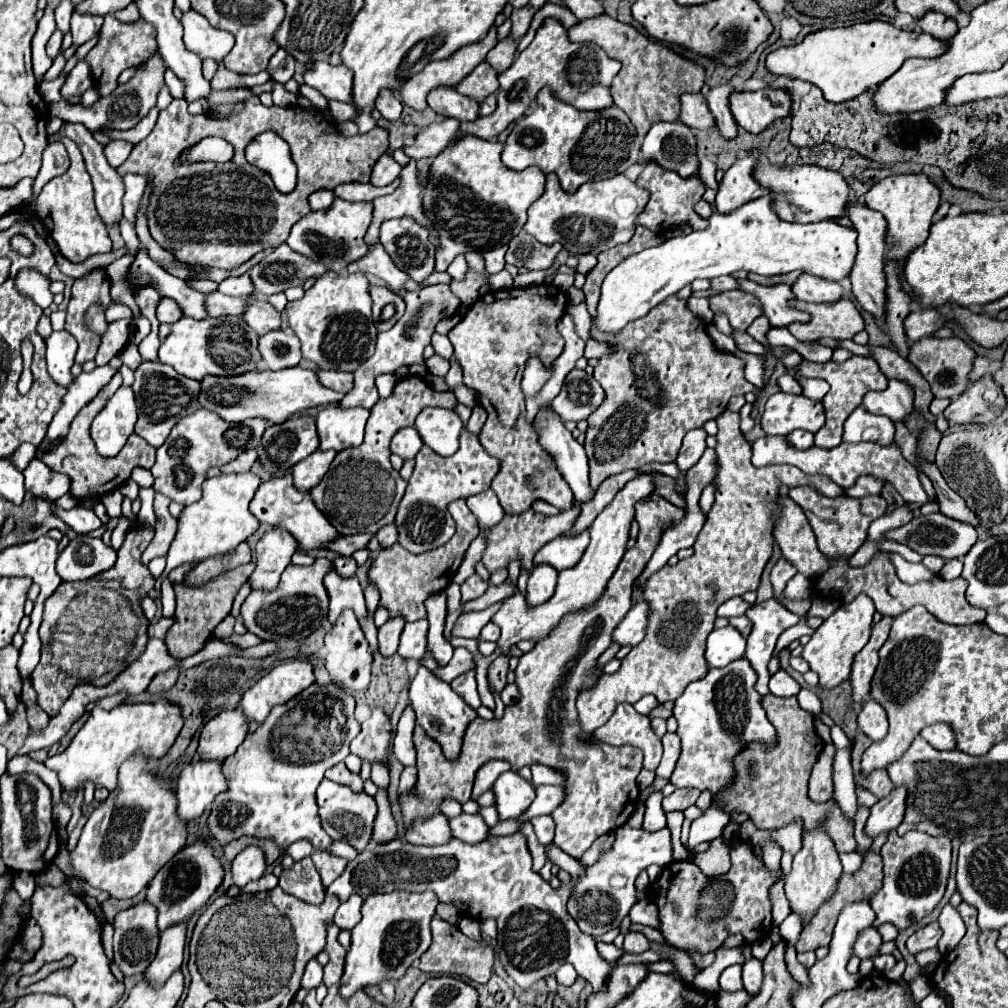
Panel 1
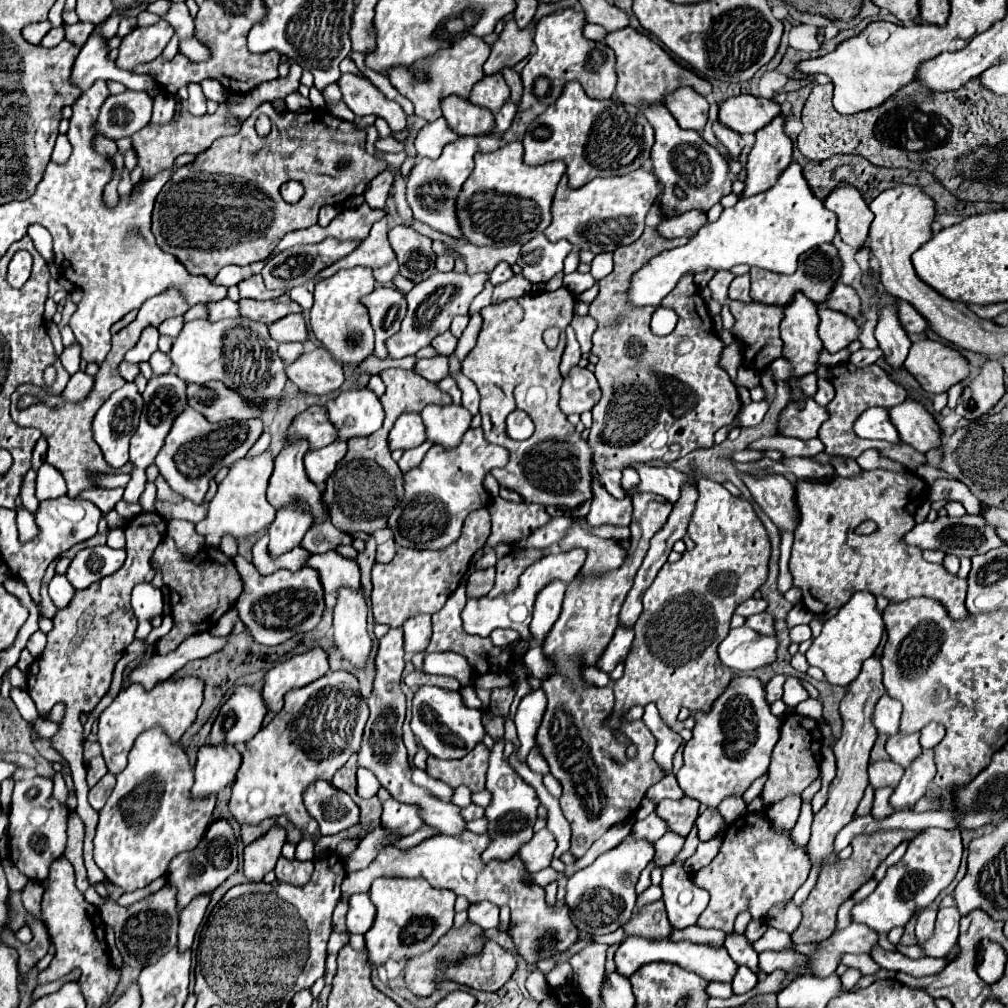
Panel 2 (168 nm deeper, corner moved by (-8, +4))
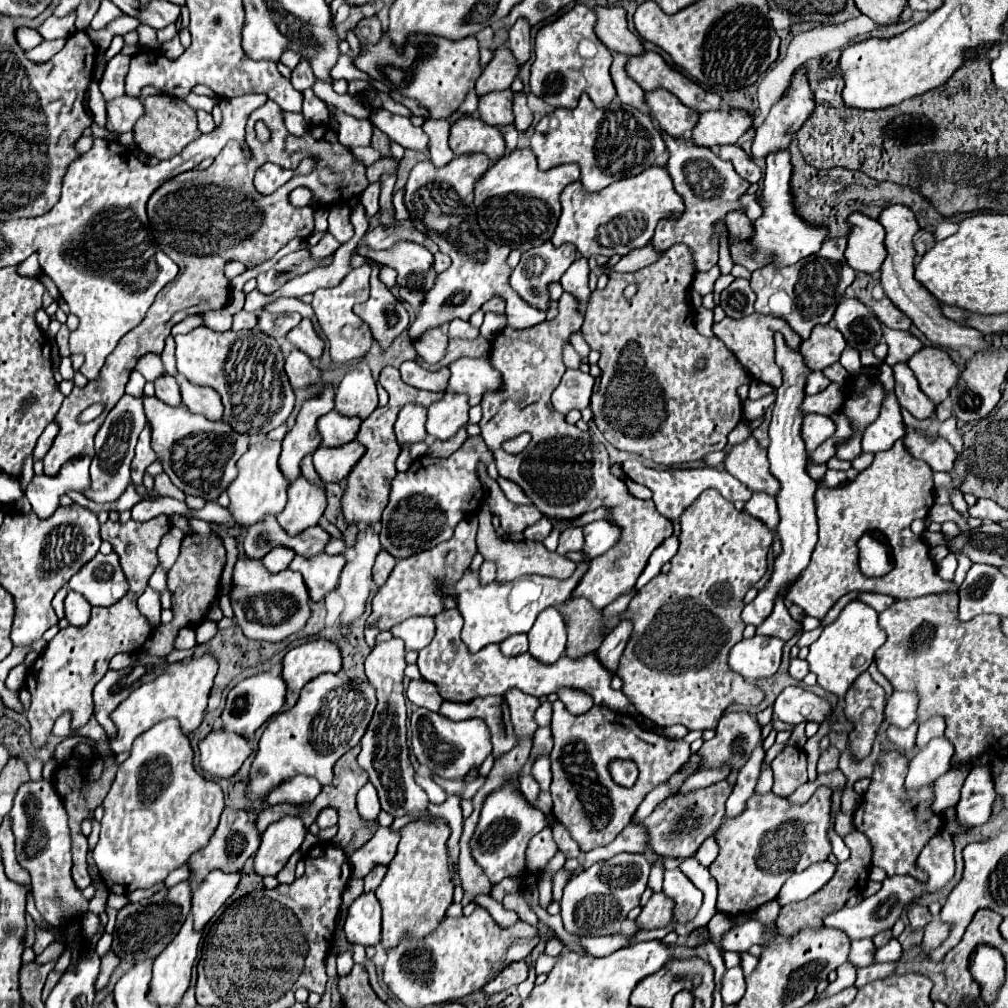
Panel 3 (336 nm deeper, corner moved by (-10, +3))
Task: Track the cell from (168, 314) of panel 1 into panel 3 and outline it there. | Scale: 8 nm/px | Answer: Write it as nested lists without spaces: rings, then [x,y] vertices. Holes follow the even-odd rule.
[[[221,309],[221,311],[209,311],[203,315],[205,319],[205,325],[213,331],[229,331],[231,329],[231,323],[233,323],[233,317],[227,309]]]

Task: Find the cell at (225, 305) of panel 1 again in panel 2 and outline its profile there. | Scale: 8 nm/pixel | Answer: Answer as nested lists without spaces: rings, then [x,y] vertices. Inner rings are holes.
[[[281,294],[279,298],[273,298],[273,300],[247,300],[247,298],[239,300],[241,316],[247,316],[251,320],[265,322],[265,324],[271,324],[271,322],[283,318],[285,314],[301,312],[301,310],[303,308],[295,300],[291,300],[289,294]]]

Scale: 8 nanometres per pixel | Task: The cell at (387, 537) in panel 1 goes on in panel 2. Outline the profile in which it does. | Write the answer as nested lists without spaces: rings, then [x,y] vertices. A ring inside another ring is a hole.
[[[387,540],[385,544],[379,544],[377,546],[377,562],[391,562],[395,556],[395,540]]]

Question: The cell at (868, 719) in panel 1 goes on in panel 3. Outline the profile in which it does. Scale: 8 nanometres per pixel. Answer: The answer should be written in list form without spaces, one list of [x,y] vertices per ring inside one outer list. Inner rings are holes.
[[[895,691],[887,701],[885,715],[891,725],[909,727],[917,719],[919,695],[915,691]]]

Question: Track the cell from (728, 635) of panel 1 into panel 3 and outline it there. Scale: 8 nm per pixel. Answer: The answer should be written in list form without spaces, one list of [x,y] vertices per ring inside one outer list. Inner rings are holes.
[[[755,635],[753,639],[743,639],[733,647],[729,667],[749,681],[771,677],[779,669],[783,645],[785,641],[777,637]]]

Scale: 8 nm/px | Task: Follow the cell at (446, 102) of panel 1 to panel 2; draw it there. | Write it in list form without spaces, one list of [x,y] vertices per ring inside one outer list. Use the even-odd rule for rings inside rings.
[[[451,94],[449,98],[441,100],[441,110],[449,126],[459,134],[487,134],[487,130],[495,128],[493,114],[487,108],[475,106],[465,98]]]

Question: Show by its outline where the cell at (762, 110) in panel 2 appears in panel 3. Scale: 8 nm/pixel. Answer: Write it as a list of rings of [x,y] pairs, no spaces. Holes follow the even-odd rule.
[[[717,109],[699,115],[689,141],[699,147],[713,147],[713,145],[729,145],[735,143],[749,127],[753,125],[751,115],[745,111],[731,111],[731,109]]]

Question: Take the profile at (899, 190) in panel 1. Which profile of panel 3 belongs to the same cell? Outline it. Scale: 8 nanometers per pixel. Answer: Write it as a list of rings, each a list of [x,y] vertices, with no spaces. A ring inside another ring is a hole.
[[[887,207],[881,213],[879,223],[885,229],[885,249],[887,249],[887,259],[883,261],[881,267],[881,287],[885,291],[885,295],[893,301],[895,307],[899,307],[911,321],[913,325],[935,345],[941,347],[949,347],[949,349],[959,349],[959,347],[971,347],[973,351],[983,351],[985,347],[989,347],[987,339],[981,339],[979,331],[973,331],[961,323],[953,323],[949,319],[945,319],[941,315],[939,303],[929,297],[929,291],[923,291],[923,287],[917,283],[917,279],[913,277],[915,271],[915,249],[913,249],[913,235],[919,231],[915,215],[907,209],[907,207]]]

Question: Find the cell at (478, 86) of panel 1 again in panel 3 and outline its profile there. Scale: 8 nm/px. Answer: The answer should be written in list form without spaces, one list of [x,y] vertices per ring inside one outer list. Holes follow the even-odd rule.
[[[499,91],[493,95],[485,95],[485,99],[479,99],[479,117],[487,125],[503,127],[513,123],[513,93],[511,91]]]

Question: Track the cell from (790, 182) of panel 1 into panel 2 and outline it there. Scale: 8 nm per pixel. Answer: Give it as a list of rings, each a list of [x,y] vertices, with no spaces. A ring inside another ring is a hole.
[[[839,182],[823,200],[823,206],[837,214],[843,242],[859,250],[865,244],[869,226],[873,222],[873,214],[859,190],[849,182]]]

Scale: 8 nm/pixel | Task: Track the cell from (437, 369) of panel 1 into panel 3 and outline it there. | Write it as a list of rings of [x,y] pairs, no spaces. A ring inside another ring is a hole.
[[[405,361],[401,365],[401,377],[407,385],[417,387],[417,389],[427,389],[427,391],[445,391],[447,389],[447,381],[451,377],[449,369],[441,369],[437,373],[423,369],[421,365],[417,365],[415,361]]]

